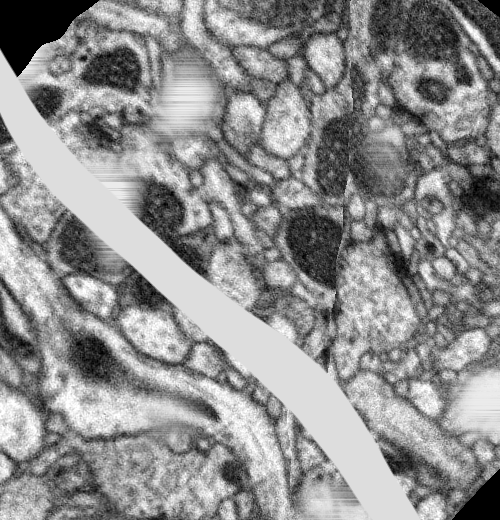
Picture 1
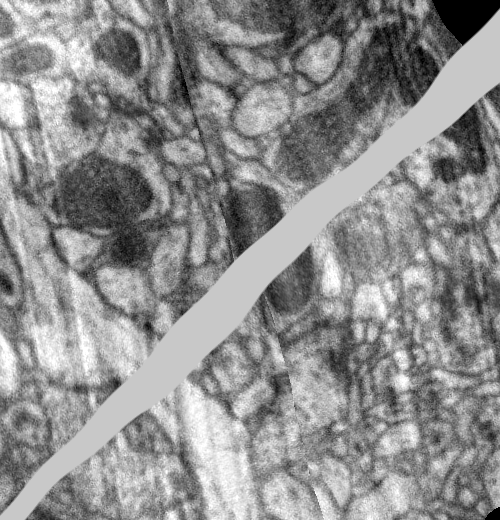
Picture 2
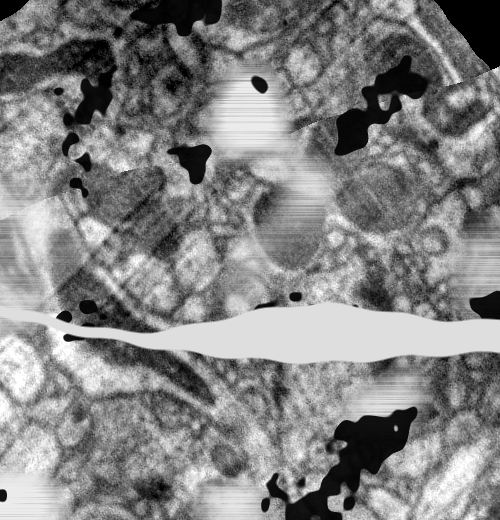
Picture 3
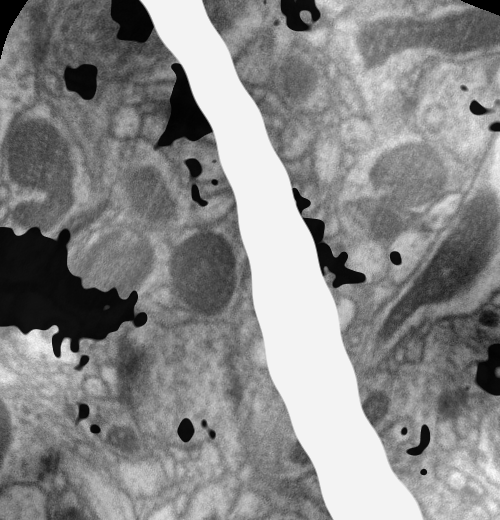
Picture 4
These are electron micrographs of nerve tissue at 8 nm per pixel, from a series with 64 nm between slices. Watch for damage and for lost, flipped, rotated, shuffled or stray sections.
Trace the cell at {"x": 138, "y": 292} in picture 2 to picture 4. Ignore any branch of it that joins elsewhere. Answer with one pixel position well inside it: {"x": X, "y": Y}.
{"x": 409, "y": 247}

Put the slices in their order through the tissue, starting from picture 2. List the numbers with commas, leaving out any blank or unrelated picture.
2, 1, 3, 4

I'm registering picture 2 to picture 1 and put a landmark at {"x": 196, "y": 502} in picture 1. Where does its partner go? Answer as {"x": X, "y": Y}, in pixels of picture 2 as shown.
{"x": 137, "y": 503}

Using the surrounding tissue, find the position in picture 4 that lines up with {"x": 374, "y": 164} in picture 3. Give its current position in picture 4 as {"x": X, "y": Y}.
{"x": 118, "y": 234}

